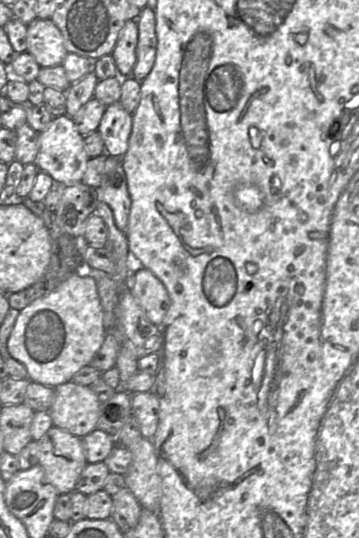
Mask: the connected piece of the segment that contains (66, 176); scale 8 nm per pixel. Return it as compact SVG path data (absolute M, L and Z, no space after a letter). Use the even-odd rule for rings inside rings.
M66 114L54 117L50 125L39 133L39 150L34 164L39 171L49 174L58 185L66 186L82 182L90 159L85 151L83 139L71 117Z

